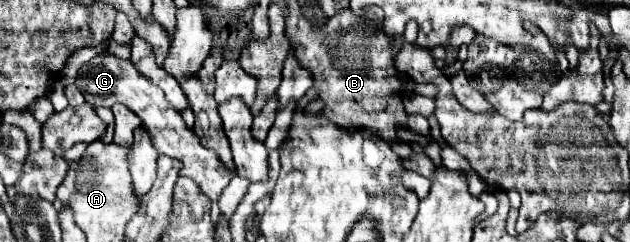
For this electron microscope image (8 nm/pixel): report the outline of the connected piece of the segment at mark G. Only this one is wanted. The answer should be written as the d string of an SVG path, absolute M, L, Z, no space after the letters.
M109 53L99 55L79 69L75 85L79 87L79 91L83 93L87 103L91 103L93 107L113 107L115 103L129 107L137 117L141 117L157 151L179 159L183 163L179 173L183 177L193 179L211 201L219 199L223 187L233 177L233 171L223 167L223 163L219 161L219 155L215 151L201 145L201 139L193 131L189 131L181 113L175 111L169 105L169 101L163 97L163 91L159 91L159 87L155 87L147 79L143 79L143 75L139 75L139 71L131 65L131 61L119 59Z

